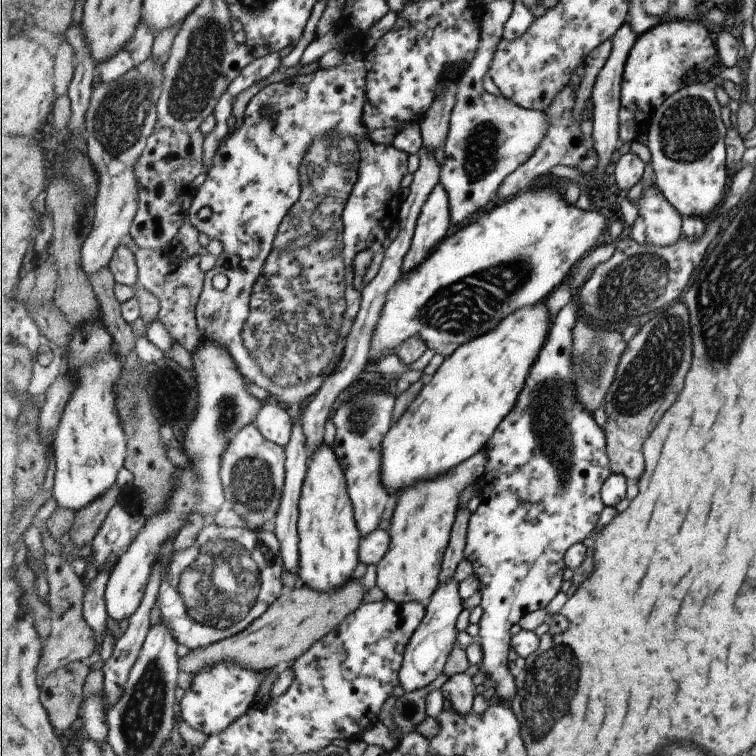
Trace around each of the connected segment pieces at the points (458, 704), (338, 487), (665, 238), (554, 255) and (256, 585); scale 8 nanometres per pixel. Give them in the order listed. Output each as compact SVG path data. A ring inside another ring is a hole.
M459 673L455 676L449 677L448 681L442 686L442 691L447 704L452 705L454 709L461 715L469 715L474 710L475 700L475 684L473 678L469 674Z
M323 446L310 456L309 472L303 483L299 503L300 577L305 585L318 591L330 591L351 579L360 562L362 532L355 518L343 466L333 446Z
M657 186L643 191L637 205L638 216L631 226L631 231L639 244L655 244L657 248L669 248L681 240L684 218Z
M553 186L528 189L492 208L475 222L447 236L429 256L429 260L415 268L415 272L402 274L399 282L389 290L379 326L373 334L371 361L389 356L391 350L395 354L411 336L421 336L429 348L437 353L446 344L453 343L462 347L474 338L495 330L507 316L515 314L517 310L546 301L567 280L574 267L603 243L603 234L607 233L613 219L606 211L591 212L569 204Z
M208 520L189 548L173 551L165 568L156 603L161 621L189 650L231 638L261 618L284 593L283 560L274 532L223 528Z

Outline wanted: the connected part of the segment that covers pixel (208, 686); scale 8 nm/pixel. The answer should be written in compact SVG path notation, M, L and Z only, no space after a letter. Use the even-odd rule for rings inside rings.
M233 662L215 664L210 669L203 670L194 676L190 690L179 703L179 717L188 726L207 735L207 737L221 734L254 706L257 692L269 674L271 674L271 669L258 671L245 668L243 665L233 664Z

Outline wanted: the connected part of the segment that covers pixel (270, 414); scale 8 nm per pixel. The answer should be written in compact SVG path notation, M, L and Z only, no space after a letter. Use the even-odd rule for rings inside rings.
M268 401L254 422L271 442L284 447L289 444L294 429L293 418L279 403Z

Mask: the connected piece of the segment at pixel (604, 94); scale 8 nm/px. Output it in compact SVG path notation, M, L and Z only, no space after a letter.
M627 21L616 32L614 36L614 47L612 48L609 61L597 78L596 84L592 92L592 110L593 110L593 132L592 139L594 141L593 148L599 154L599 164L592 174L592 182L603 185L603 176L607 170L607 164L611 162L611 156L618 148L620 139L620 109L621 109L621 86L623 85L623 76L625 75L625 66L629 60L631 51L635 43L639 40L639 35L635 29L632 29L632 24Z

